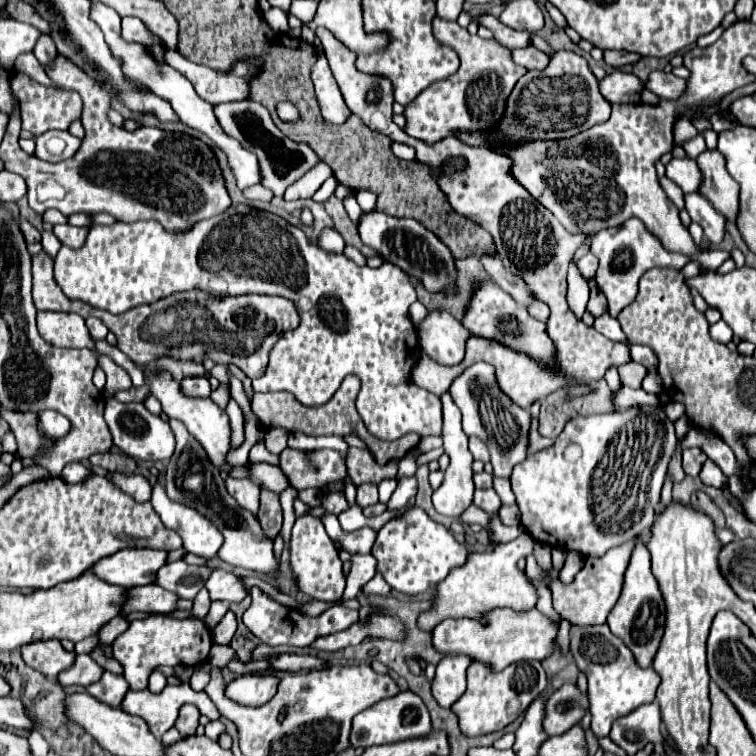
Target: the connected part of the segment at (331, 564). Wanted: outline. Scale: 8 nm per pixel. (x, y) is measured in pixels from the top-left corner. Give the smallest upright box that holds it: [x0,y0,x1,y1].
[291,518,345,602]

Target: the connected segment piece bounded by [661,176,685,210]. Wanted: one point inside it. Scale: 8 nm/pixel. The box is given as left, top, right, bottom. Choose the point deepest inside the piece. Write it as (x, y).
(673, 191)

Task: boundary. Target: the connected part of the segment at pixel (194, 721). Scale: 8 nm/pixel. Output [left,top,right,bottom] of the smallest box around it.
[175,704,201,738]

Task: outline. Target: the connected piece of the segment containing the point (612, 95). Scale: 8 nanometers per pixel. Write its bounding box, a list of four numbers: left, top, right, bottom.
[599,70,643,104]

